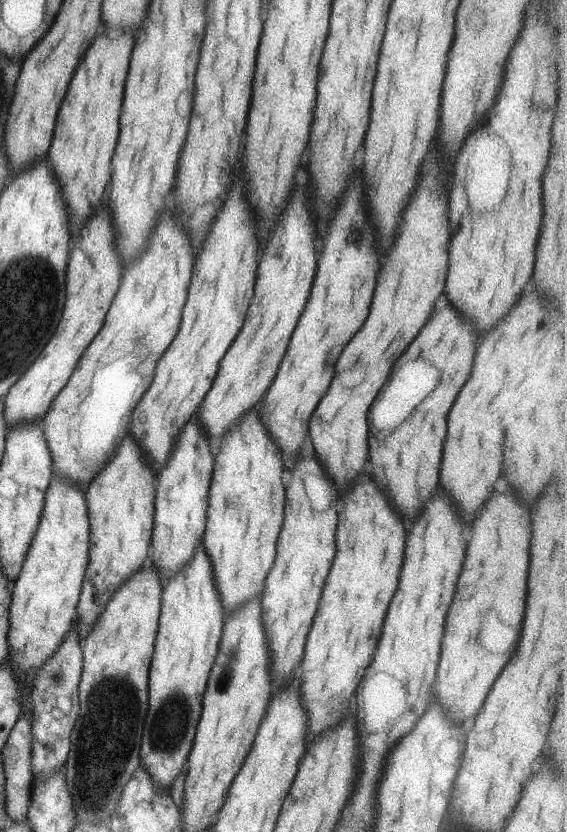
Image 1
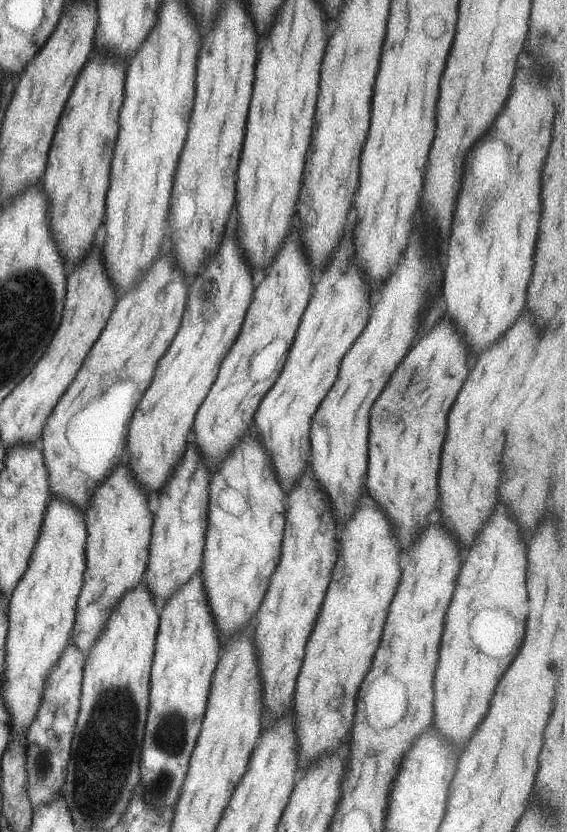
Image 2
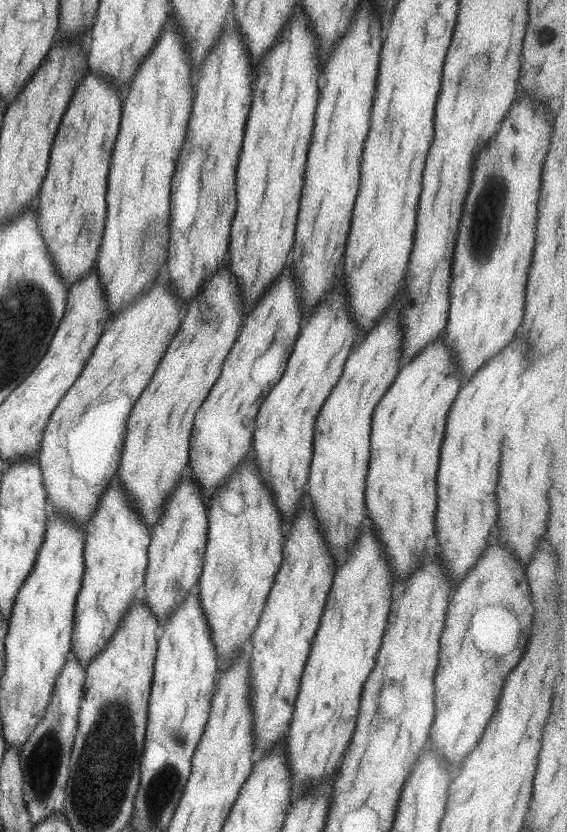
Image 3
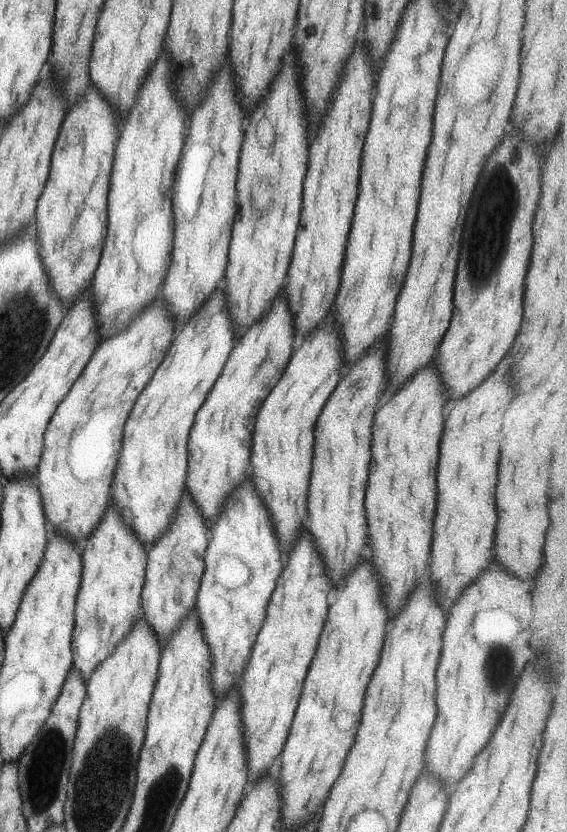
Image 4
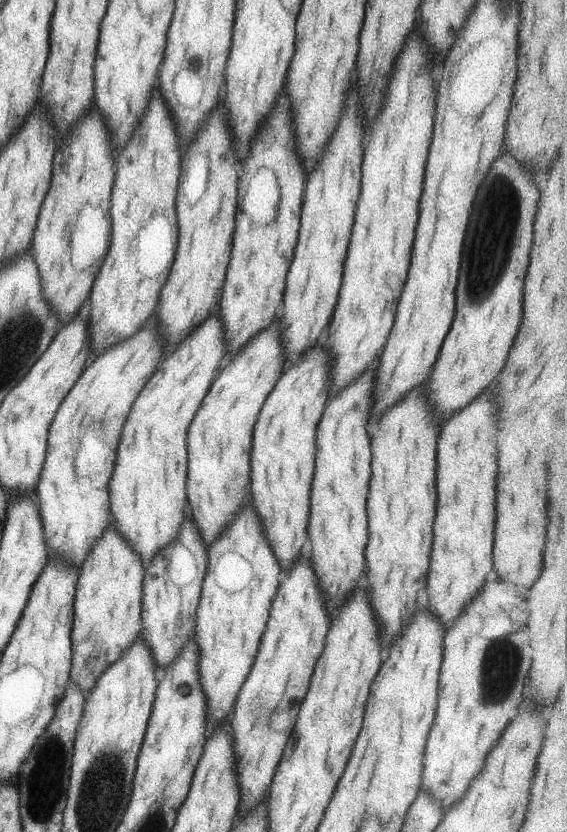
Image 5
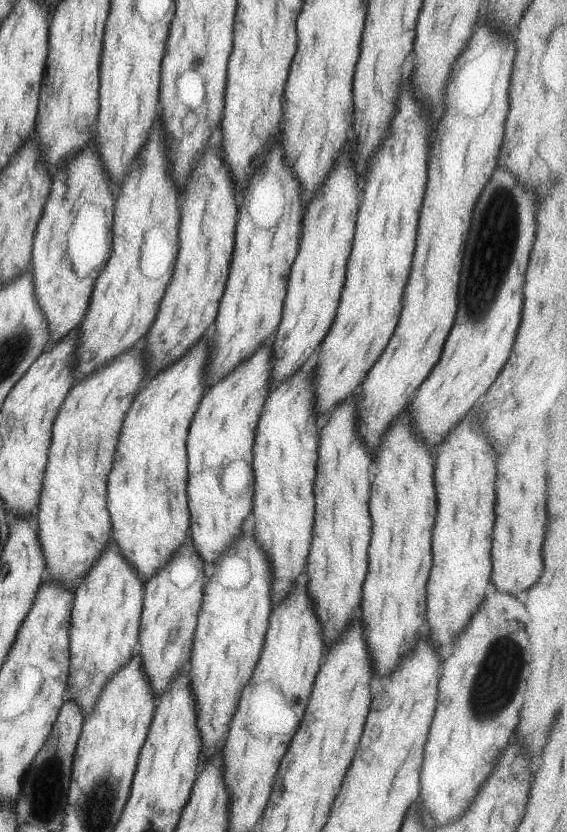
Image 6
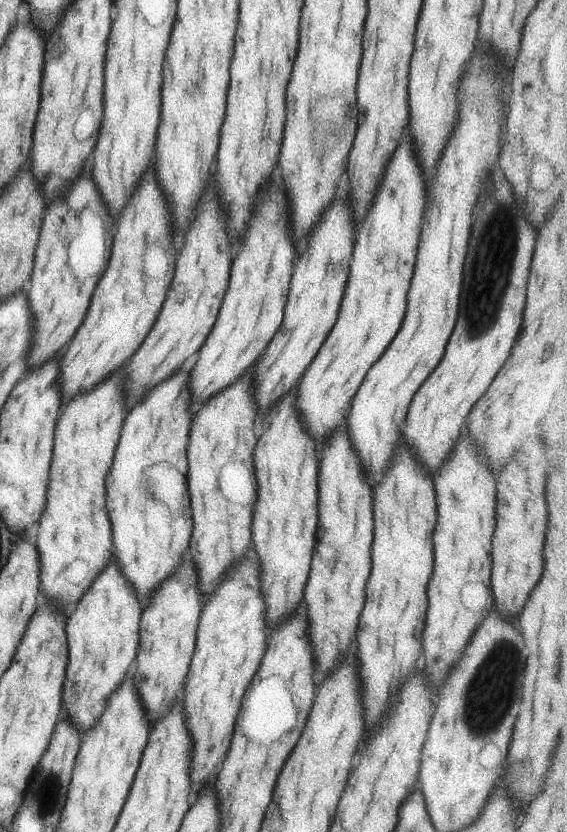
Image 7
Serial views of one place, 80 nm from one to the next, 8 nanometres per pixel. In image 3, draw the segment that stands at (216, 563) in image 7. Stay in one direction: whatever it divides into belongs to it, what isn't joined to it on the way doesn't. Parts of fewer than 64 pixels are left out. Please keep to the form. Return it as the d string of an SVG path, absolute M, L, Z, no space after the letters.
M285 266L280 275L266 288L253 310L244 315L239 334L222 362L217 380L194 414L189 437L187 470L191 470L191 476L196 481L203 500L209 500L211 494L236 471L238 465L243 463L247 456L251 456L252 432L257 409L267 396L268 390L271 390L281 378L302 322L298 290L290 266Z

